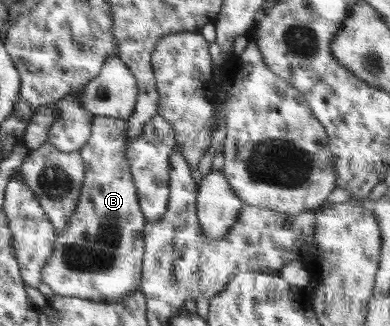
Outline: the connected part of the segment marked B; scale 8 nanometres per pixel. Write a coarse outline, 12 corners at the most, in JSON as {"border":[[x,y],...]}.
{"border":[[96,116],[81,199],[42,269],[54,294],[141,286],[127,119]]}

